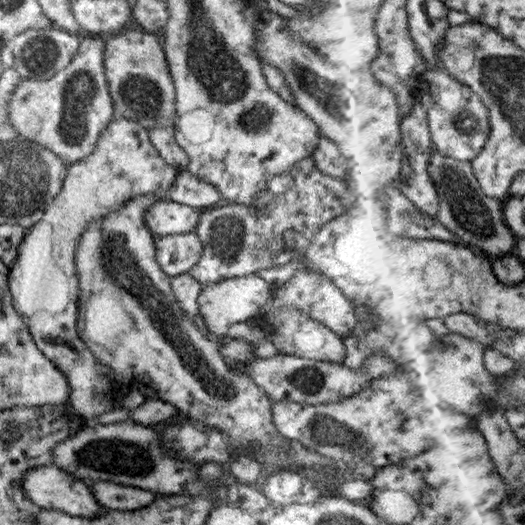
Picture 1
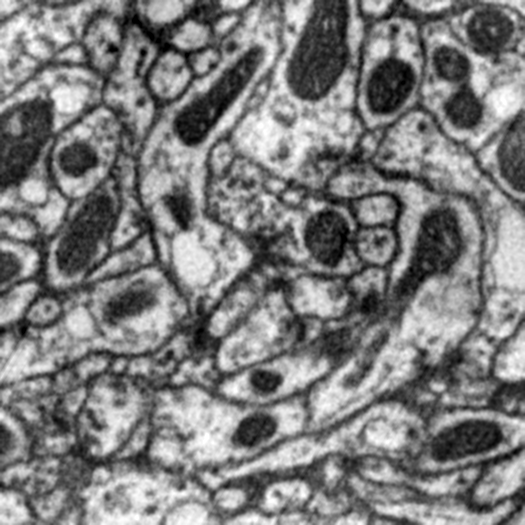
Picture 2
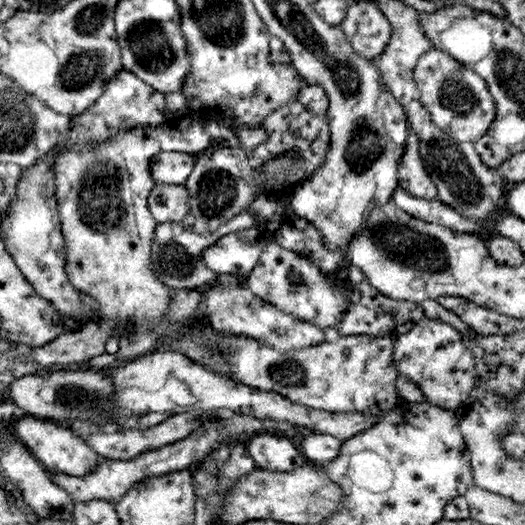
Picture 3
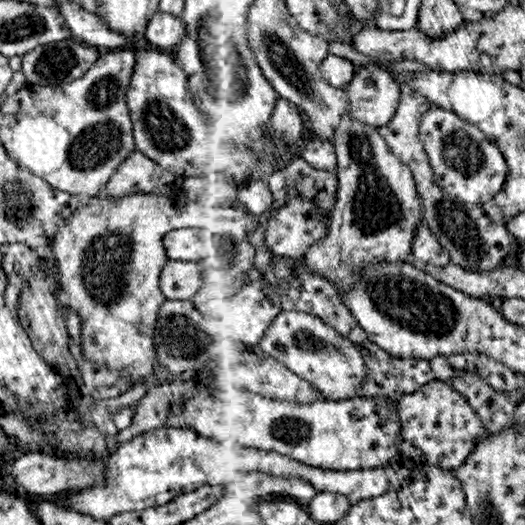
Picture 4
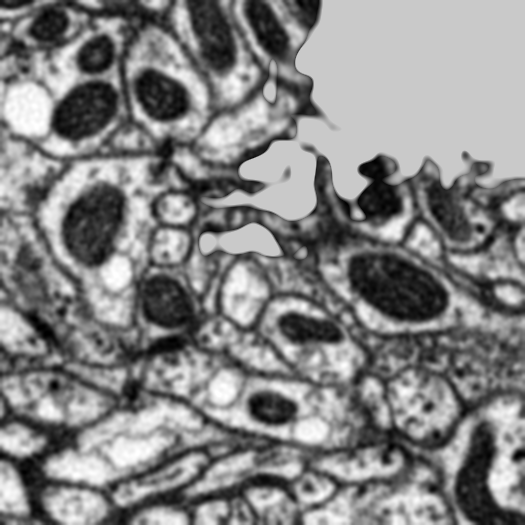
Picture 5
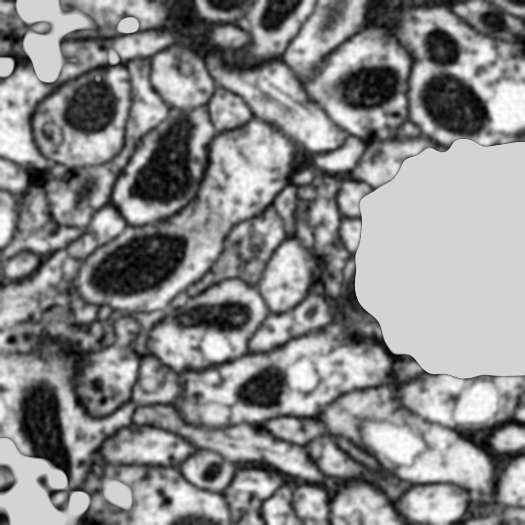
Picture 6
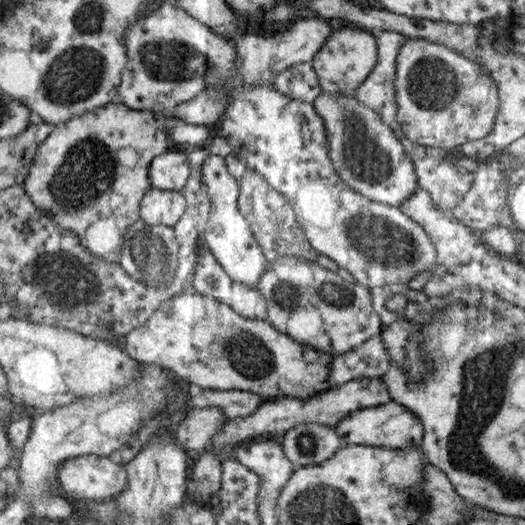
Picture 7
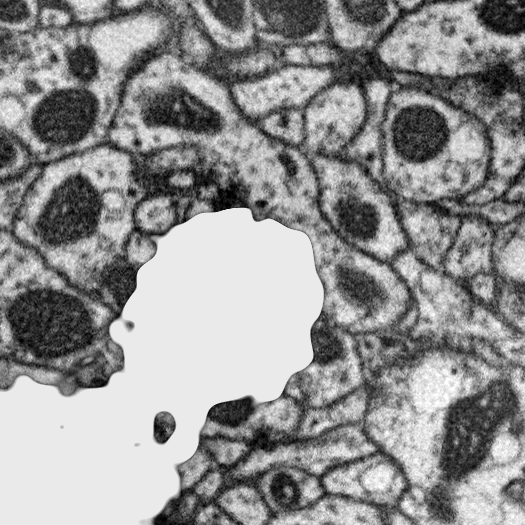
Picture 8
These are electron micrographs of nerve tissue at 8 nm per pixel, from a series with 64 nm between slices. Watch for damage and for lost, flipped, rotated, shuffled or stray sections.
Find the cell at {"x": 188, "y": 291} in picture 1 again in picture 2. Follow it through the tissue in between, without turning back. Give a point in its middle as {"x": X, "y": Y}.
{"x": 370, "y": 289}

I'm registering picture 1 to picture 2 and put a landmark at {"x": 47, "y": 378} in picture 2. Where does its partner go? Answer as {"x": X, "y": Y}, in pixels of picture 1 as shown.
{"x": 517, "y": 334}

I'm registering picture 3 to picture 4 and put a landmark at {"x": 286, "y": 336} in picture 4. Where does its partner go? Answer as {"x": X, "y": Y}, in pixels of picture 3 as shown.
{"x": 278, "y": 274}

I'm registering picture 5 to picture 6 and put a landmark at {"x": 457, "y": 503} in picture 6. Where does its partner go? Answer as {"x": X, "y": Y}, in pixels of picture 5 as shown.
{"x": 65, "y": 508}

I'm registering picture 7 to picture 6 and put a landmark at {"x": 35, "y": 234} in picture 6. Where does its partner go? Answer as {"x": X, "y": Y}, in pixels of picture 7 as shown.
{"x": 486, "y": 213}

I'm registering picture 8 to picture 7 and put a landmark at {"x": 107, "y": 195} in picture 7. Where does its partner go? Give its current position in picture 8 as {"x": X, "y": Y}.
{"x": 90, "y": 238}

